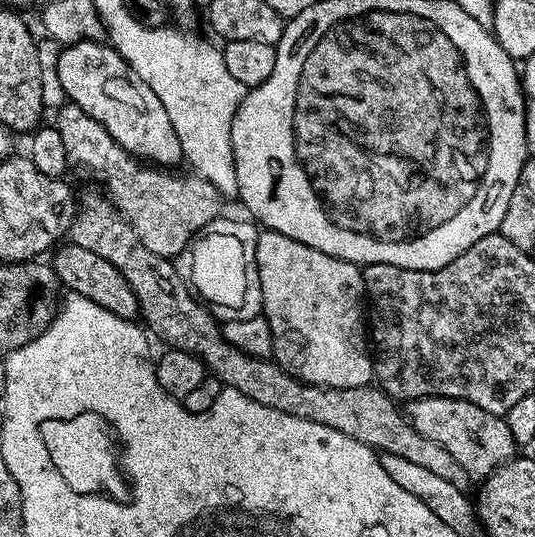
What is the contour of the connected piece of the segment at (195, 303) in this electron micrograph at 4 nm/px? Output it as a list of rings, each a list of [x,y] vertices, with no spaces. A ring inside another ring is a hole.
[[[101,191],[98,192],[86,192],[83,196],[81,193],[68,233],[69,243],[84,246],[84,250],[92,250],[92,254],[100,254],[100,258],[112,262],[112,266],[124,274],[128,286],[132,286],[132,294],[136,294],[141,319],[146,319],[145,327],[151,333],[154,331],[166,348],[198,356],[209,375],[216,377],[225,387],[240,390],[240,394],[252,398],[252,402],[260,402],[260,406],[272,406],[272,410],[280,410],[308,422],[320,422],[320,426],[332,426],[332,430],[340,430],[340,434],[356,438],[356,442],[368,445],[377,453],[408,458],[414,465],[432,470],[437,477],[454,483],[460,489],[467,487],[466,471],[452,458],[452,454],[448,454],[444,446],[436,446],[436,442],[424,438],[420,430],[410,425],[405,415],[394,409],[395,401],[381,388],[370,384],[351,388],[306,384],[285,372],[273,359],[249,356],[228,342],[222,333],[220,320],[213,316],[215,313],[195,295],[183,277],[183,281],[178,277],[175,261],[152,254],[152,250],[140,242],[136,230],[132,230],[116,205]]]

